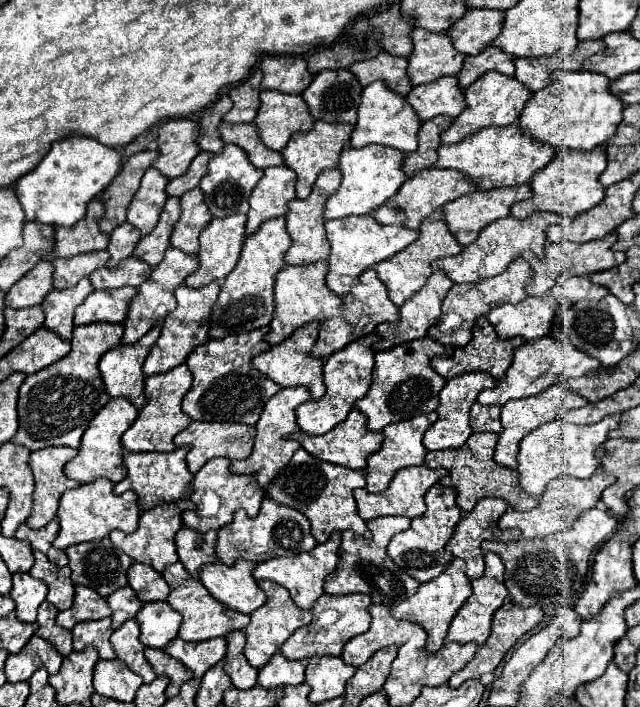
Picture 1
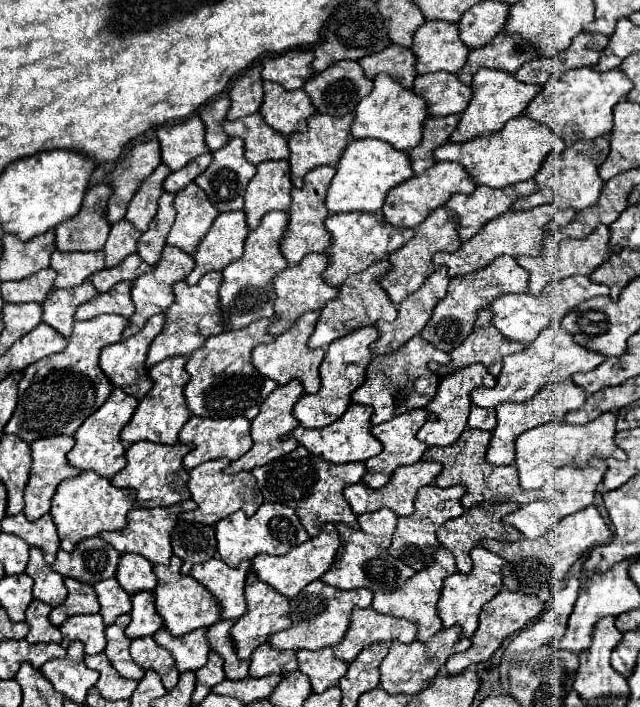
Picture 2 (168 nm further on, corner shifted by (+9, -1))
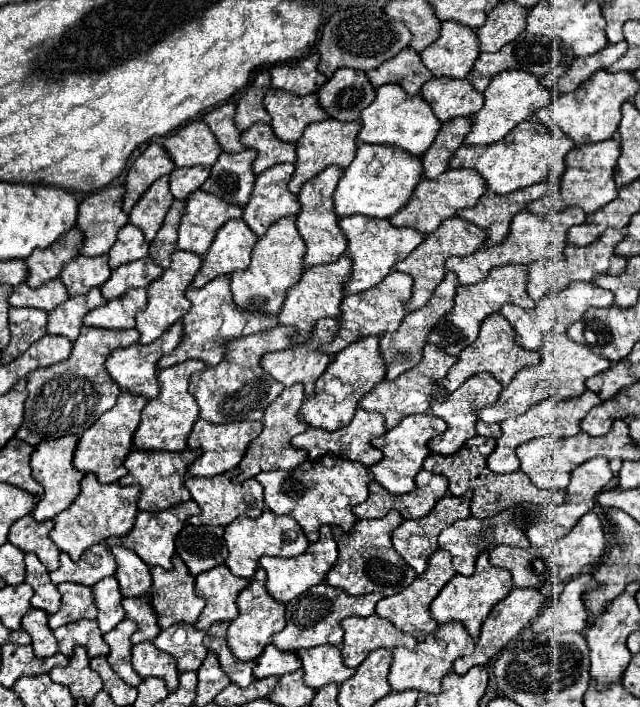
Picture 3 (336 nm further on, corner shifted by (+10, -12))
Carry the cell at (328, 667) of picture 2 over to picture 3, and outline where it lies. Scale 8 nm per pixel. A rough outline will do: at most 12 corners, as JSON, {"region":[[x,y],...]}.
{"region":[[336,646],[298,652],[304,682],[318,690],[342,684],[354,670]]}

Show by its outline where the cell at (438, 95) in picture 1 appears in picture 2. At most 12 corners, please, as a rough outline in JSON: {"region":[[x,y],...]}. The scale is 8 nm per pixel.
{"region":[[453,73],[415,79],[431,115],[463,113],[471,87]]}

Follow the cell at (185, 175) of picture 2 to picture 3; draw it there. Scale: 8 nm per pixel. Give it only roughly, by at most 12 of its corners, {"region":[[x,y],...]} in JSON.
{"region":[[210,166],[176,168],[170,192],[186,200],[210,176]]}

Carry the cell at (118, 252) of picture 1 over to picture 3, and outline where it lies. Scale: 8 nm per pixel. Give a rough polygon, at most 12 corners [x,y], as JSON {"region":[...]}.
{"region":[[134,224],[120,228],[108,252],[108,264],[122,264],[148,256],[148,242]]}

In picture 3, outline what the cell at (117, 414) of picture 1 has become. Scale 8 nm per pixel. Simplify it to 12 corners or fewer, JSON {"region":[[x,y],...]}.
{"region":[[120,392],[78,440],[74,468],[112,484],[146,398]]}

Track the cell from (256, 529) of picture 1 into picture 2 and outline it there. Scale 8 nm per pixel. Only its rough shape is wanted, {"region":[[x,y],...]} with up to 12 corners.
{"region":[[263,503],[221,519],[217,551],[229,567],[287,553],[309,539],[295,509]]}

